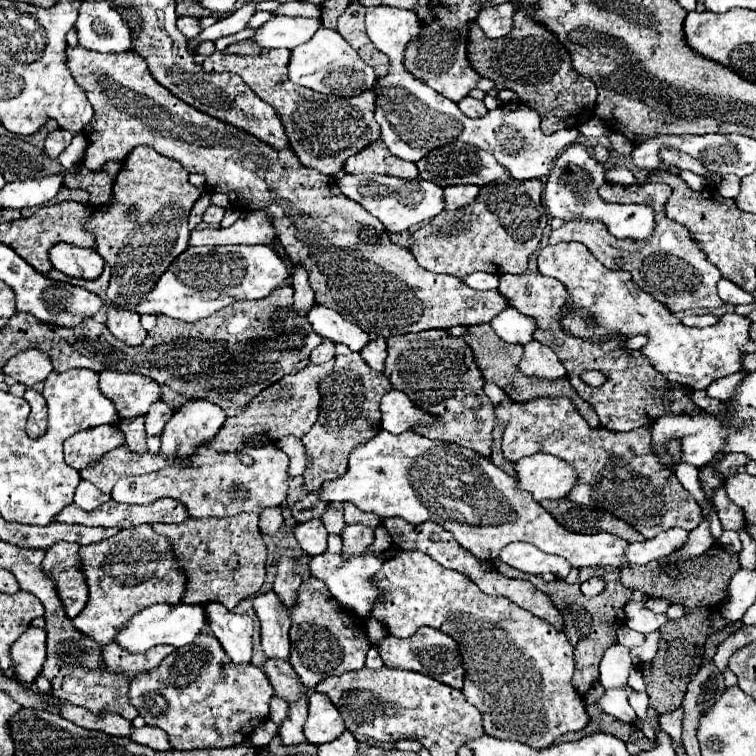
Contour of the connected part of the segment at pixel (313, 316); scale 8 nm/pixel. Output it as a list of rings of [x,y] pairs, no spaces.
[[[315,305],[309,311],[307,319],[317,335],[331,339],[335,343],[343,343],[351,351],[361,351],[371,341],[371,337],[361,327],[345,321],[339,313],[335,313],[335,309]]]

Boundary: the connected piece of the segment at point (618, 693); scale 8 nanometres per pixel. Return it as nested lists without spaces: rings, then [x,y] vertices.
[[[625,689],[605,691],[605,695],[599,699],[599,709],[605,709],[605,713],[617,717],[623,723],[635,723],[637,721],[637,715],[627,701],[627,691]]]

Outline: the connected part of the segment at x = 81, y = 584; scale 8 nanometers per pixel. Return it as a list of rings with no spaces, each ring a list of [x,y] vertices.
[[[55,543],[47,549],[41,563],[43,573],[55,581],[57,595],[63,603],[65,615],[73,619],[89,601],[89,589],[81,571],[81,557],[77,543]]]

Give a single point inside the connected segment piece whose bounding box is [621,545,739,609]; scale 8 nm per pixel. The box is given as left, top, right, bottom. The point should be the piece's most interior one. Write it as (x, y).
(705, 578)

